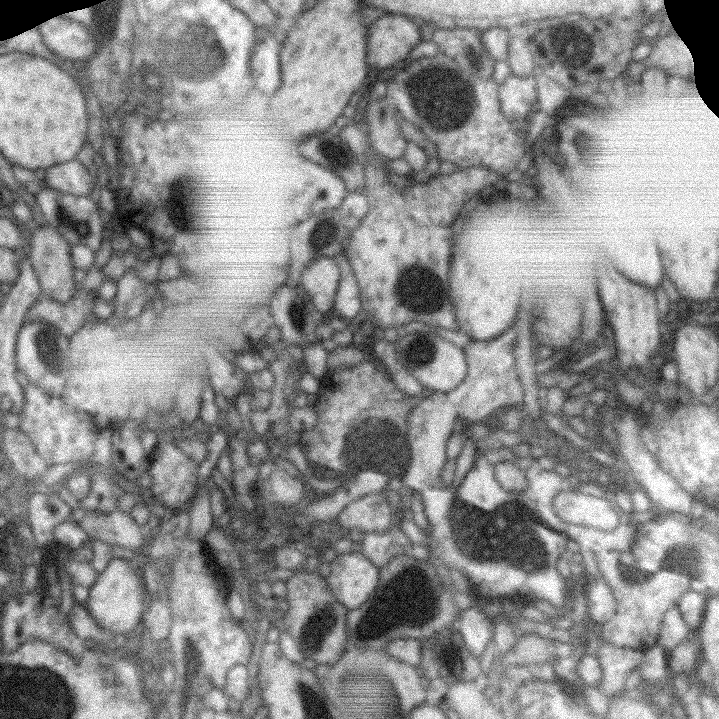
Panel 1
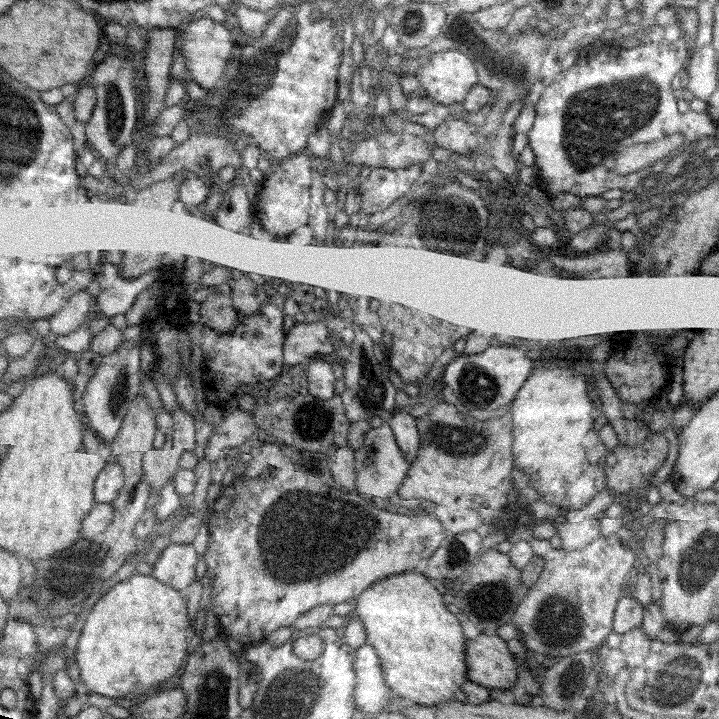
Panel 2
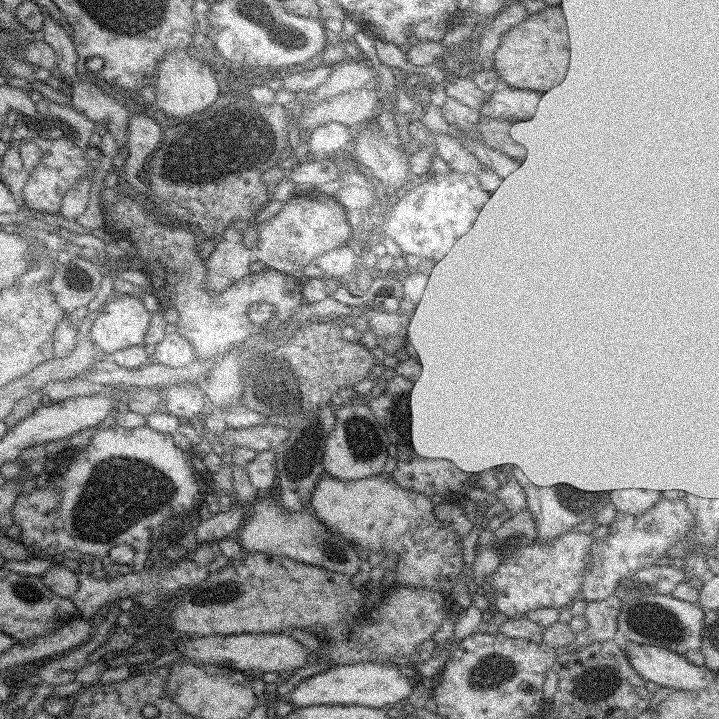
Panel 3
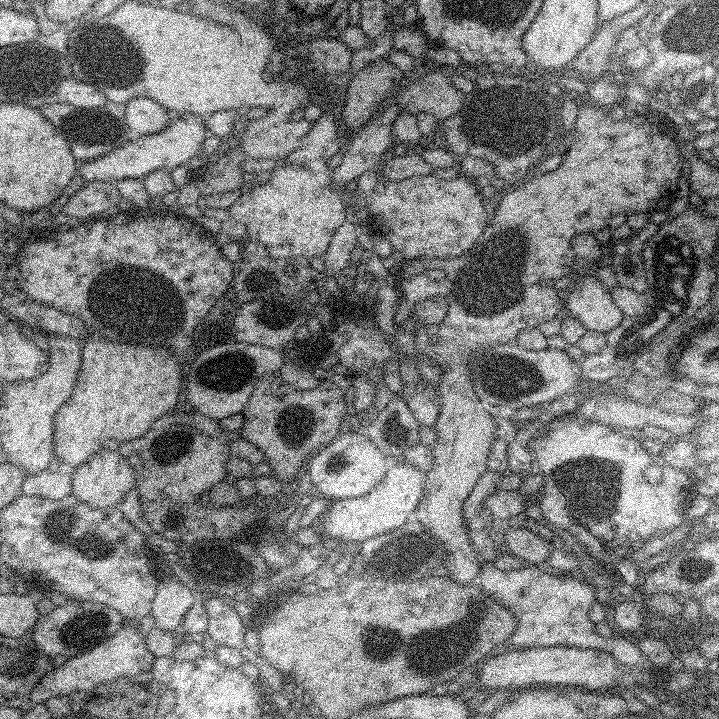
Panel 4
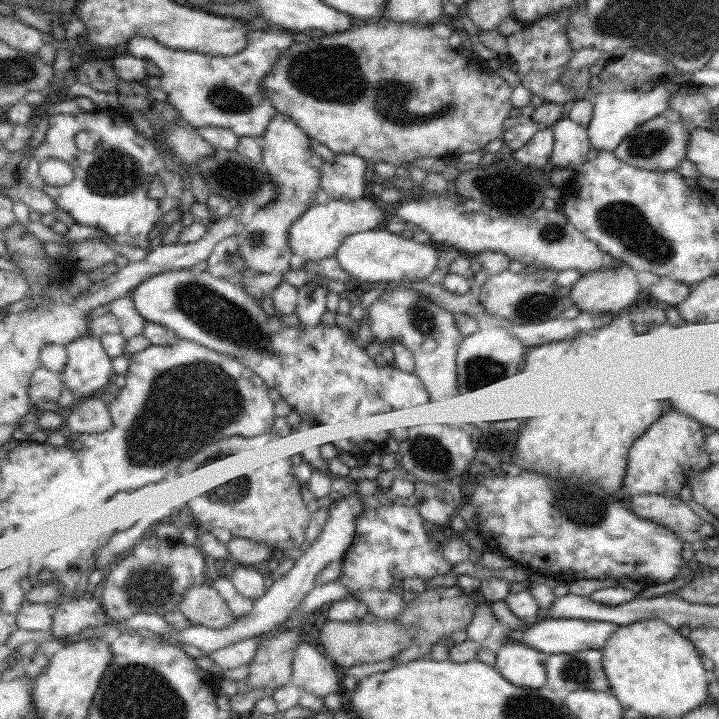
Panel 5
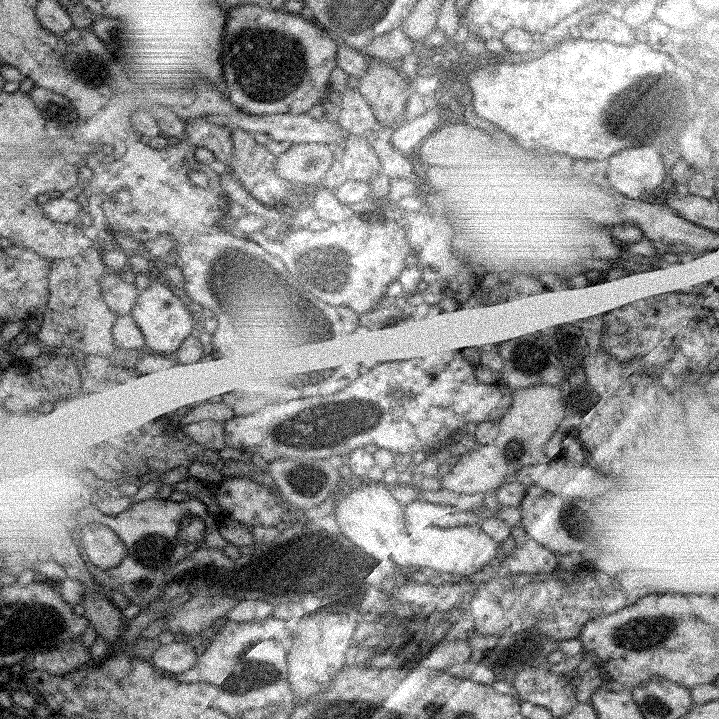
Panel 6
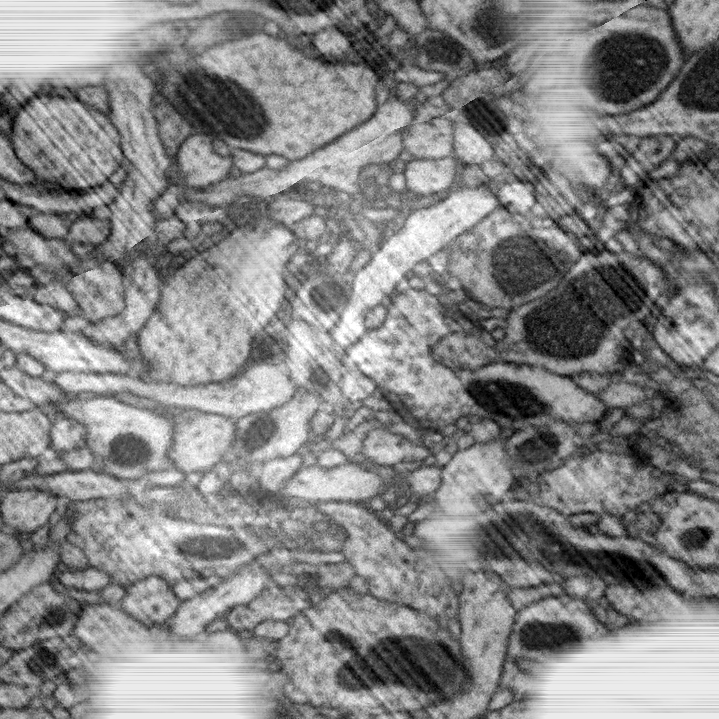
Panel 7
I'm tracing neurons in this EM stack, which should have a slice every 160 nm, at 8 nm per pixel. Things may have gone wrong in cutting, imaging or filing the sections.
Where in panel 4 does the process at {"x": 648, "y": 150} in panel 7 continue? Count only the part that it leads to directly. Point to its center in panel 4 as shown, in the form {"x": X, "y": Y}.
{"x": 593, "y": 62}

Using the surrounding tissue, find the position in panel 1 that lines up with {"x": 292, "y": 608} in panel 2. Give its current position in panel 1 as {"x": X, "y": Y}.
{"x": 186, "y": 132}

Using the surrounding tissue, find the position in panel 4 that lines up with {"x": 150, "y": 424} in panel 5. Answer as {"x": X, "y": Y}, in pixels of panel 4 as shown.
{"x": 527, "y": 251}

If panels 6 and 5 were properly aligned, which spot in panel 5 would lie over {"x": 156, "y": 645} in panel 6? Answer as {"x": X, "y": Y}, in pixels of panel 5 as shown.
{"x": 119, "y": 80}

